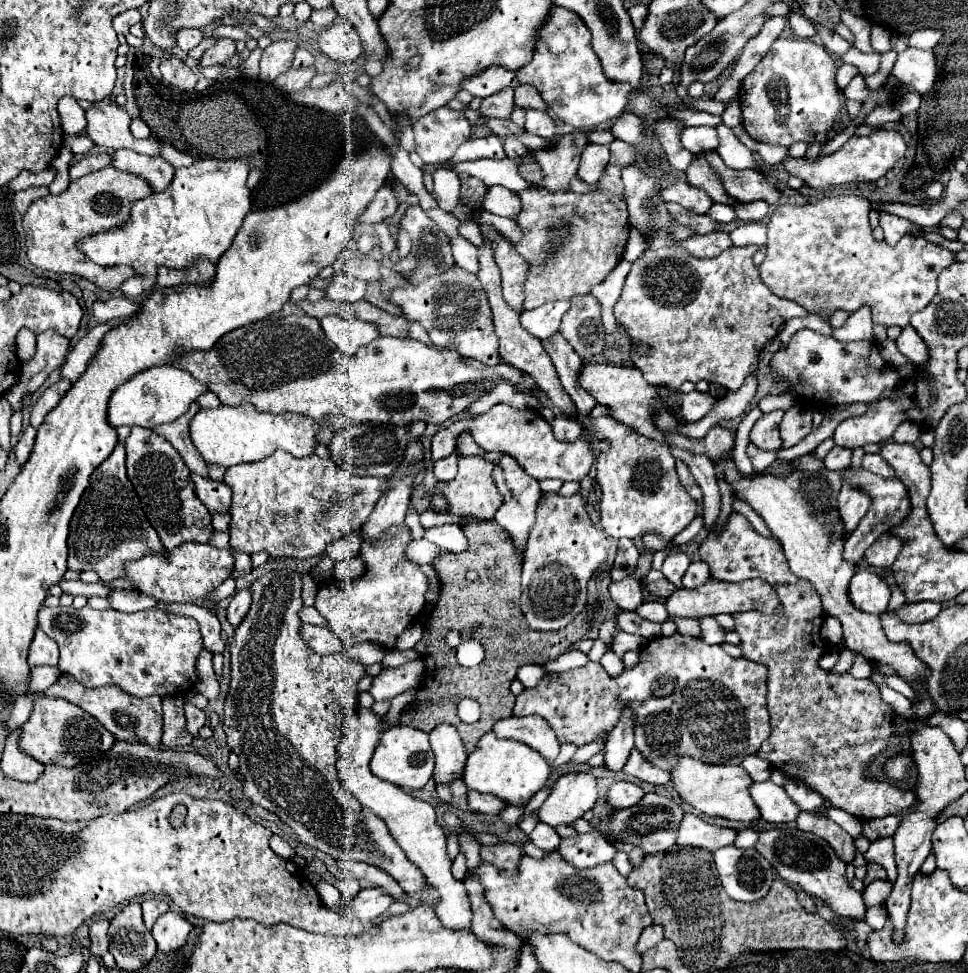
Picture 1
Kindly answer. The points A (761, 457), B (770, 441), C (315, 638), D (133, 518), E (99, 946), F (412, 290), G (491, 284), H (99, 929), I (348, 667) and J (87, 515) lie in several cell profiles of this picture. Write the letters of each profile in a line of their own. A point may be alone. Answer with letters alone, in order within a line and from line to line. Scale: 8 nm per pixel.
A
B
C
D J
E H
F
G
I

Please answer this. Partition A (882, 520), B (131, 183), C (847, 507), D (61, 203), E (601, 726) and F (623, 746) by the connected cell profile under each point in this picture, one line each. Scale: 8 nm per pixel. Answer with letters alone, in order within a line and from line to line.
A
B D
C
E
F

